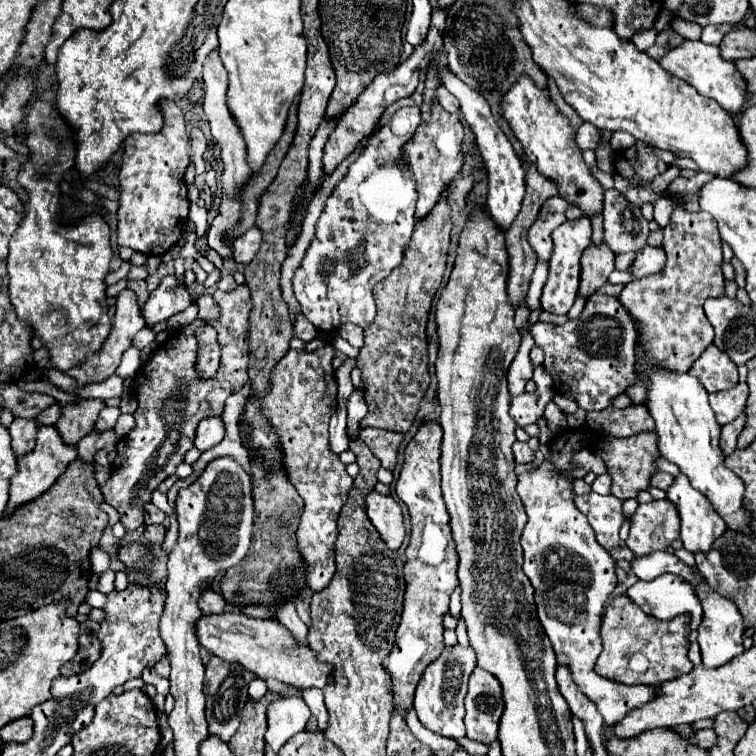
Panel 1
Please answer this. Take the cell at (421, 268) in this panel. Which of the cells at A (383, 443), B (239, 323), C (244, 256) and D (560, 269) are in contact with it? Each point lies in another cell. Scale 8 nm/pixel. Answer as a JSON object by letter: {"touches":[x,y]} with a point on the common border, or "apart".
{"A":{"touches":[382,428]},"B":"apart","C":"apart","D":"apart"}

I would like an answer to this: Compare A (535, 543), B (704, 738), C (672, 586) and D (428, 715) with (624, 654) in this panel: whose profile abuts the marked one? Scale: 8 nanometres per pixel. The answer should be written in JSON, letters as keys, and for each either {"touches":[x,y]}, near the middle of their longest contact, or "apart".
{"A":{"touches":[600,653]},"B":"apart","C":{"touches":[655,617]},"D":"apart"}

